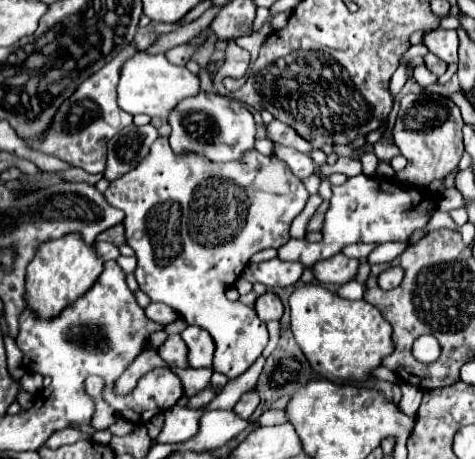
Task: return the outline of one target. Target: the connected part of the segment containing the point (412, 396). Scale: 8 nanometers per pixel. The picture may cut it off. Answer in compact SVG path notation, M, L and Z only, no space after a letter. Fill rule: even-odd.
M401 384L401 400L399 400L399 412L405 414L405 416L411 416L415 418L417 414L417 408L421 404L421 398L423 398L423 392L417 388L417 386L411 386L411 384Z

